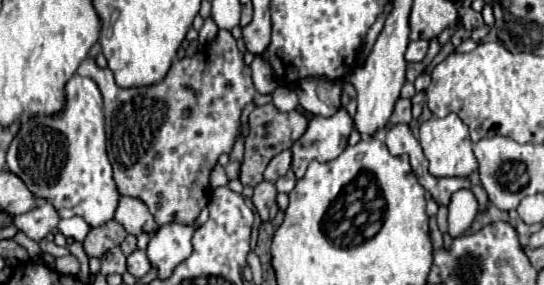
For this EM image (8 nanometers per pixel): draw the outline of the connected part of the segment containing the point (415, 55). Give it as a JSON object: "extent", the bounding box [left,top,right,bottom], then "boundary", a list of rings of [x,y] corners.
{"extent":[405,39,429,61],"boundary":[[[421,39],[421,41],[413,41],[413,43],[407,45],[405,59],[407,59],[407,61],[421,61],[421,59],[425,57],[427,49],[429,49],[429,41],[425,41],[425,39]]]}

